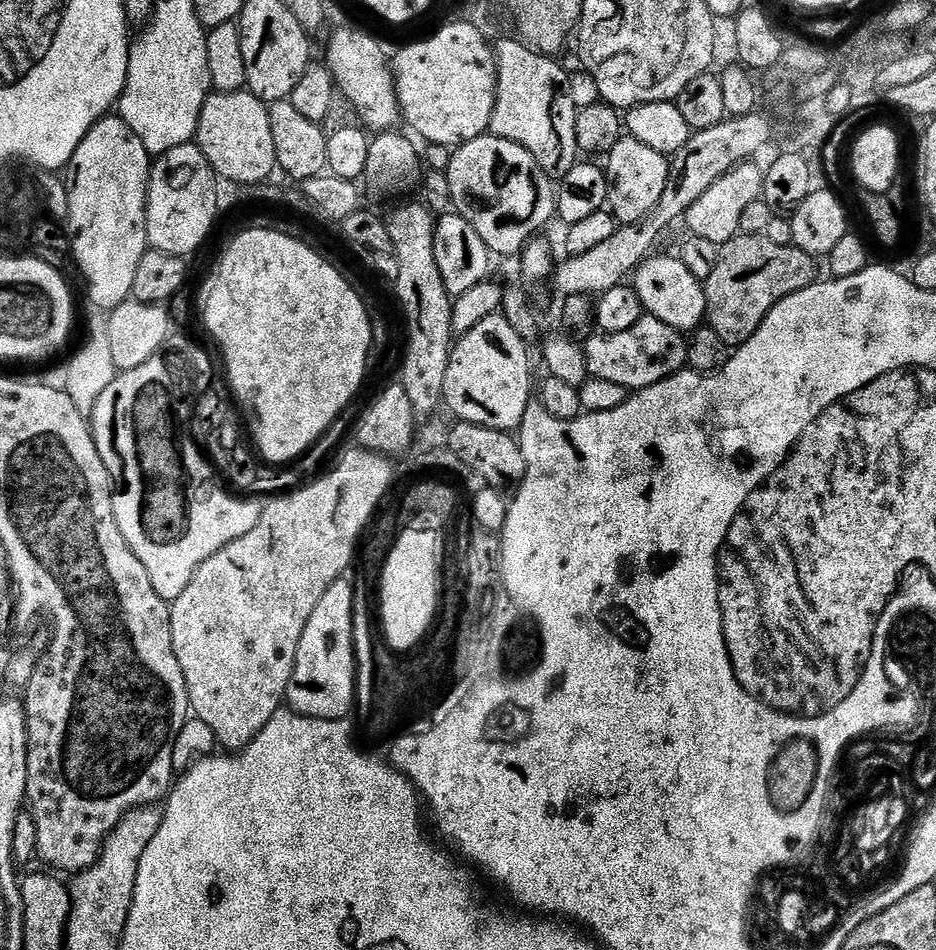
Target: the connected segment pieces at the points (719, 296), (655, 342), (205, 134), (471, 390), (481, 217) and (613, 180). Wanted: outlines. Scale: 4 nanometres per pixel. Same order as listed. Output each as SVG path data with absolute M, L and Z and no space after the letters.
M737 234L730 242L719 245L714 262L714 270L710 270L710 278L703 280L704 294L706 296L707 327L722 338L722 342L729 349L735 350L749 340L762 326L766 314L782 302L782 298L790 298L790 294L798 294L798 290L806 290L806 286L817 283L816 276L817 257L806 254L800 248L787 244L777 246L770 242L764 235Z
M647 314L634 322L630 330L622 330L622 334L595 335L582 344L588 375L593 380L616 382L623 388L639 390L670 378L688 363L685 337L666 326L666 322L658 322L658 318Z
M241 90L238 92L213 91L206 98L198 118L195 144L202 150L206 162L214 169L217 177L229 179L240 184L262 184L269 179L268 175L277 171L274 136L270 134L269 105L259 100L253 92Z
M501 314L486 317L484 321L479 322L472 330L455 341L446 366L443 403L446 408L448 404L449 410L456 415L457 421L486 426L499 432L512 432L519 429L530 411L528 394L531 390L533 393L534 390L532 368L528 365L527 348L529 347L526 342L515 332L511 322Z
M491 134L474 138L453 151L446 181L451 207L474 226L489 253L497 257L519 257L524 247L537 239L543 233L540 231L557 215L557 197L550 177L540 170L521 144Z
M621 138L606 155L606 175L608 180L607 207L621 225L636 223L646 218L666 187L669 157L642 146L642 142L631 138Z

